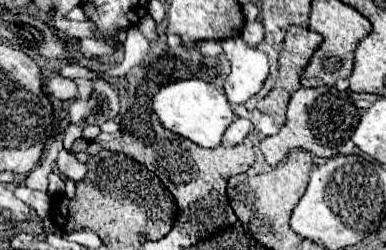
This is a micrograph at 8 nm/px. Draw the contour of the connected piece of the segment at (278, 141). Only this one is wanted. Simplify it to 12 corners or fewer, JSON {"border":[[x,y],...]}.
{"border":[[300,87],[278,135],[270,167],[292,149],[334,157],[358,127],[348,91]]}

